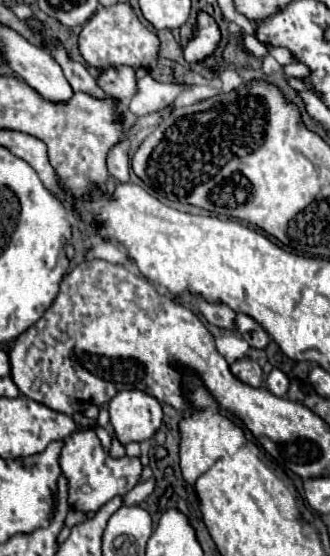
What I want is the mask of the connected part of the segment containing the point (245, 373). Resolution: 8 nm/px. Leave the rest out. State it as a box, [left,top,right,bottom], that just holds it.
[231,357,263,387]

